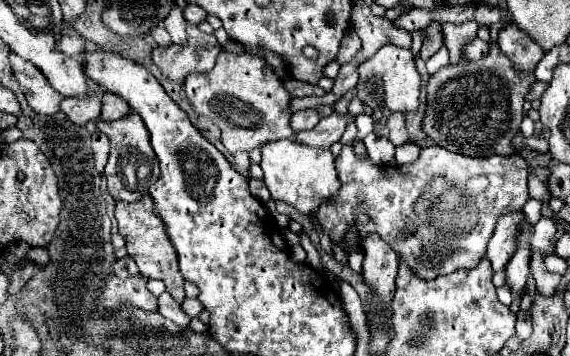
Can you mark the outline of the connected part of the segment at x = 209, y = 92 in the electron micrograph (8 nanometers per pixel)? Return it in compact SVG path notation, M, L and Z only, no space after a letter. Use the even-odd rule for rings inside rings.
M223 50L217 56L213 70L205 74L189 74L183 88L197 114L211 118L213 124L219 126L221 142L231 154L239 150L251 152L267 142L293 138L291 94L259 54L233 54Z

